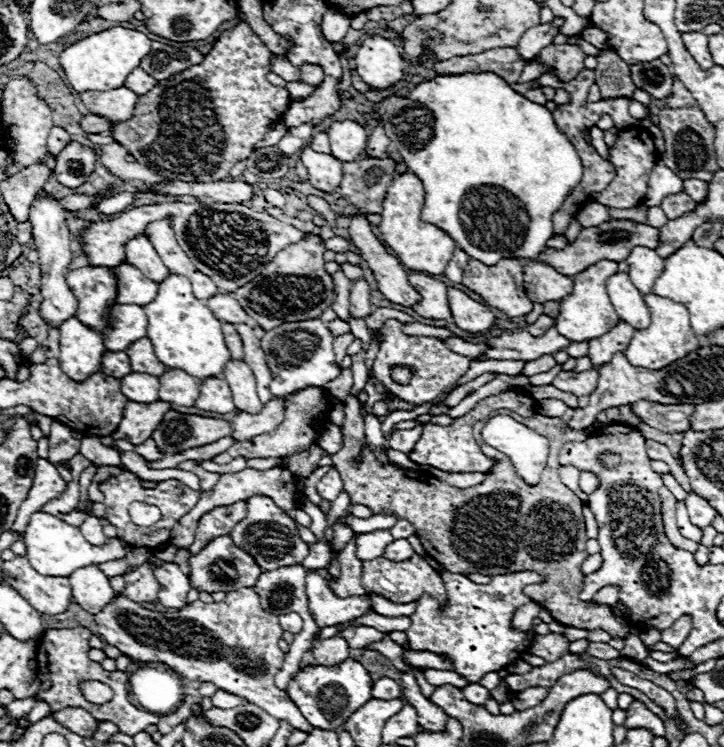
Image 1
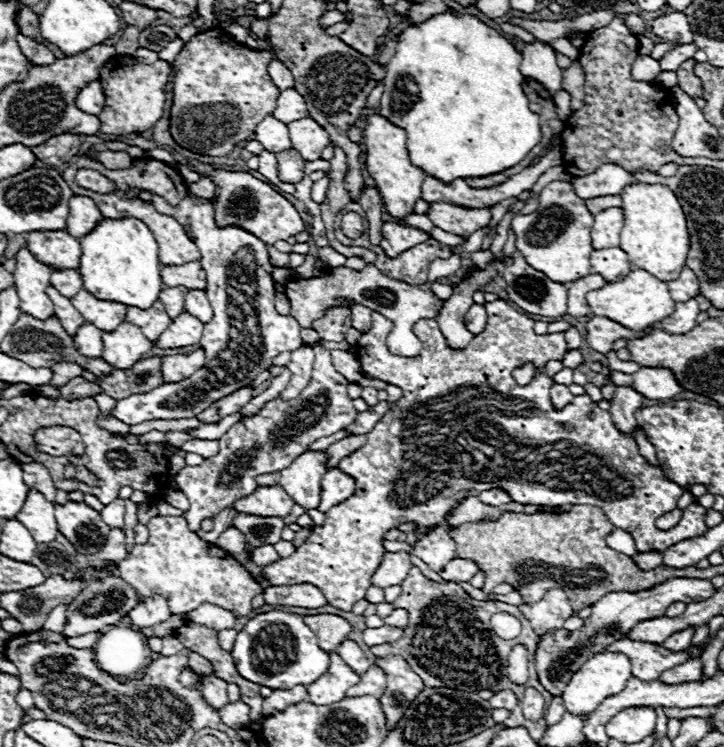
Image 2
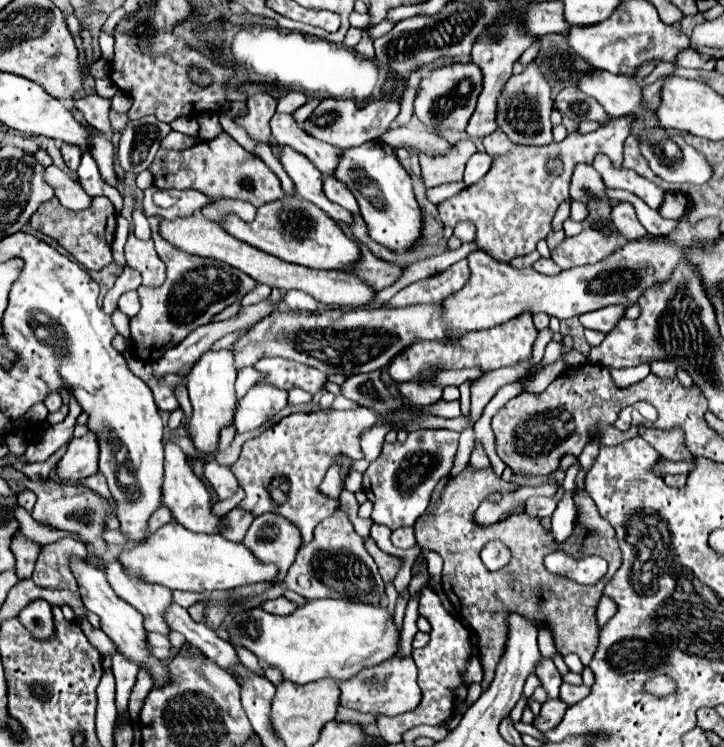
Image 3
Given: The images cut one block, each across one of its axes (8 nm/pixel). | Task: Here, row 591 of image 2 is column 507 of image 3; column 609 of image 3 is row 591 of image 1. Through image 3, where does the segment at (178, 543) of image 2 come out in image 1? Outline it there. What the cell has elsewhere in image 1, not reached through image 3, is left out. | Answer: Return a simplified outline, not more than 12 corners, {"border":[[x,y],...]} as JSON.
{"border":[[150,564],[124,574],[128,596],[134,602],[152,602],[158,594],[158,582]]}

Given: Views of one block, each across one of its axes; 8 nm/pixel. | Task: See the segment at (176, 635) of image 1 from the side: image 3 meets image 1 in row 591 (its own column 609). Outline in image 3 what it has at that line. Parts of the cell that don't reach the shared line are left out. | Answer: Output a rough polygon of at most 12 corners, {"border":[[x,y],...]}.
{"border":[[589,227],[566,238],[552,260],[562,268],[594,264],[620,248],[616,234]]}

